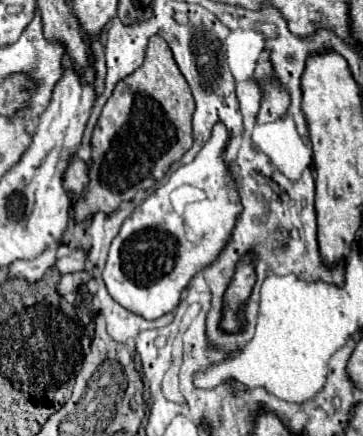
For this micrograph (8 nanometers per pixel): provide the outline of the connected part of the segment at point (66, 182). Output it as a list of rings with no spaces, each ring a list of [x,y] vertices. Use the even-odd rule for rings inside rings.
[[[73,154],[69,160],[69,166],[63,174],[63,186],[73,194],[79,194],[83,188],[87,188],[87,166],[77,154]]]

